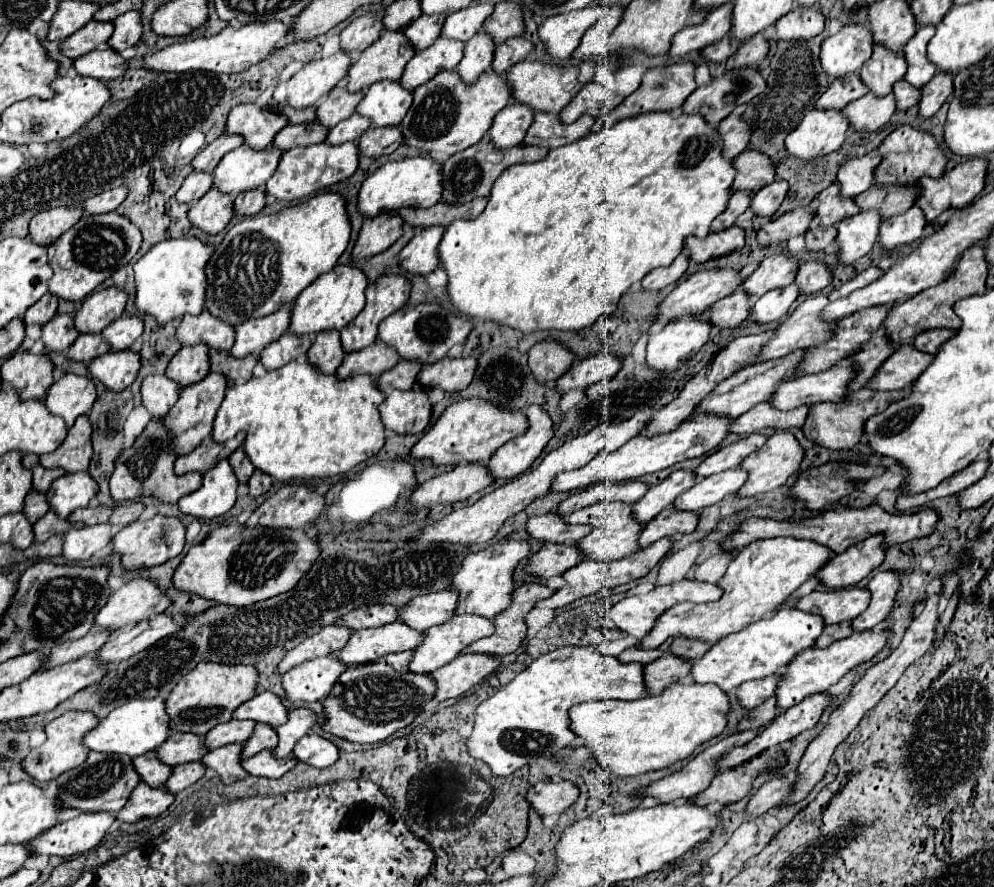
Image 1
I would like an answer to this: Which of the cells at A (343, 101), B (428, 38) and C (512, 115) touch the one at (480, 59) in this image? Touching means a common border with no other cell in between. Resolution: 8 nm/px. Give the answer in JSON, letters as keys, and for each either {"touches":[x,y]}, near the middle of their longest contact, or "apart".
{"A":"apart","B":"apart","C":"apart"}

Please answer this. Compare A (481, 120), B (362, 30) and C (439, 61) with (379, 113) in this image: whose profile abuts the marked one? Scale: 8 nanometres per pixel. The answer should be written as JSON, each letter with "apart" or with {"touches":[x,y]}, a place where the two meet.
{"A":{"touches":[408,110]},"B":"apart","C":{"touches":[403,87]}}

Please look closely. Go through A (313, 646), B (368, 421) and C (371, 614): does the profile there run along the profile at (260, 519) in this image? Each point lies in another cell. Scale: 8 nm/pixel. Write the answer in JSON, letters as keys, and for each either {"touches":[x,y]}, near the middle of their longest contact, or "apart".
{"A":"apart","B":{"touches":[294,483]},"C":"apart"}

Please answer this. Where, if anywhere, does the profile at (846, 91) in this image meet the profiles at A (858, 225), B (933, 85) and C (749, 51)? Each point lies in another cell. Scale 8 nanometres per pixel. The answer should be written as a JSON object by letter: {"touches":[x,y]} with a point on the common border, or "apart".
{"A":"apart","B":"apart","C":"apart"}

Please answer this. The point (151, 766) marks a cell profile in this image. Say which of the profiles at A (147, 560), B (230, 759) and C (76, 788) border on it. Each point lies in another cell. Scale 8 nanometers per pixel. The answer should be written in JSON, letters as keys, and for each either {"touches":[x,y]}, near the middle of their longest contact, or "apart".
{"A":"apart","B":"apart","C":{"touches":[136,770]}}

